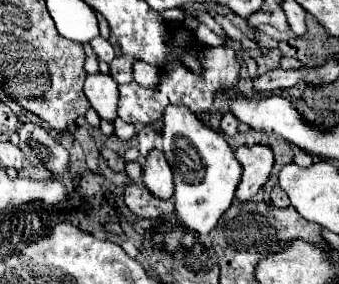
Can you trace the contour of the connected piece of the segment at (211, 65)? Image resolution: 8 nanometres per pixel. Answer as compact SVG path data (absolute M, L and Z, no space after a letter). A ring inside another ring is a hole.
M167 23L169 29L169 37L171 37L171 49L173 49L173 57L169 57L169 65L165 65L165 69L169 69L169 73L161 73L161 81L157 87L147 89L141 87L137 83L127 83L119 87L119 109L117 115L127 121L127 123L141 123L141 125L151 125L155 121L159 121L163 117L163 111L167 105L185 105L189 111L199 113L199 111L207 111L213 105L215 93L223 91L231 91L237 87L239 83L239 69L241 69L241 59L237 57L237 51L233 47L221 45L221 47L209 47L209 45L201 45L195 37L193 31L185 29L183 23ZM183 51L195 51L201 57L201 77L197 77L197 73L189 73L189 69L185 69L185 65L181 65L181 61L177 61L177 53Z

